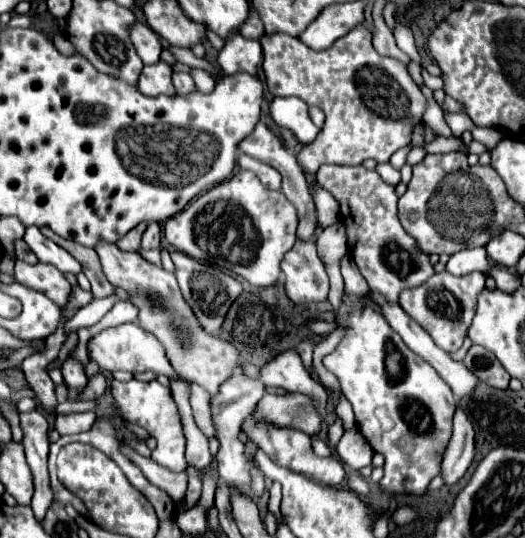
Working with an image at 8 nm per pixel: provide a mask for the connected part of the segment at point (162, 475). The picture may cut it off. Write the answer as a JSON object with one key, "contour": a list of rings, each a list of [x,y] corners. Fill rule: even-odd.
{"contour":[[[121,445],[121,451],[127,453],[127,457],[139,465],[139,469],[143,469],[143,475],[157,487],[161,487],[163,491],[167,491],[167,495],[177,503],[177,505],[183,505],[183,499],[185,499],[185,487],[187,487],[187,473],[181,471],[181,473],[169,473],[165,469],[161,469],[155,461],[147,459],[147,457],[141,457],[137,455],[131,447],[127,445]]]}

